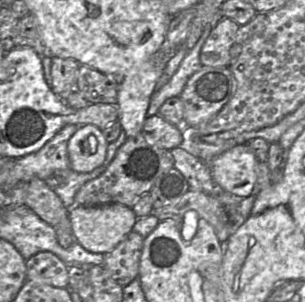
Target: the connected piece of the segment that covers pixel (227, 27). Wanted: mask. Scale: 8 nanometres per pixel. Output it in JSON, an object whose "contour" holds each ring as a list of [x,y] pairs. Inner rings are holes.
{"contour":[[[223,18],[211,30],[200,51],[202,66],[229,67],[232,63],[230,49],[236,43],[239,25],[228,18]]]}

